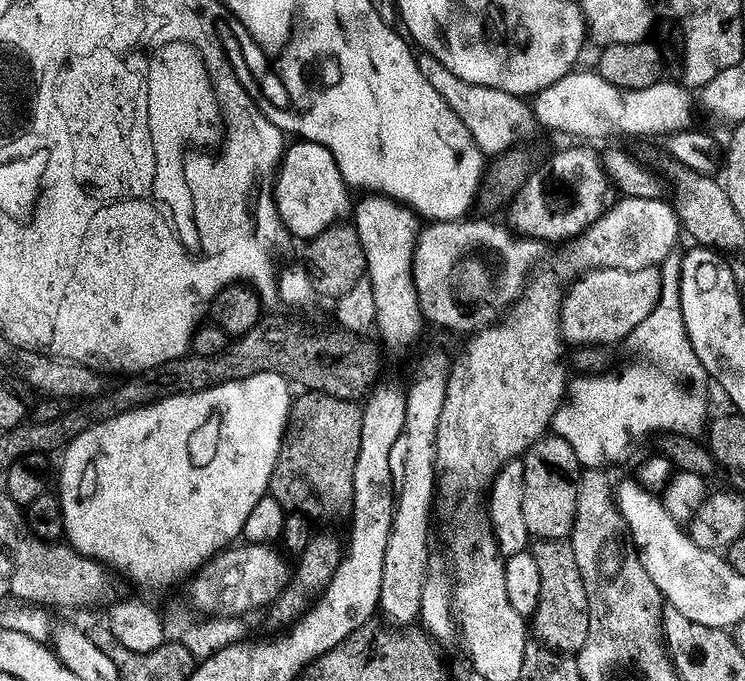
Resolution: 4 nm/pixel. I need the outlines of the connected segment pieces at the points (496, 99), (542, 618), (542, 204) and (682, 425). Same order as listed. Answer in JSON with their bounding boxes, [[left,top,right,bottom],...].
[[416,51,538,156],[530,568,590,658],[504,144,612,244],[551,245,710,467]]

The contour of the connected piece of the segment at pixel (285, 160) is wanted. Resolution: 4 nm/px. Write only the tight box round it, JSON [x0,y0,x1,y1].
[275,139,350,242]

